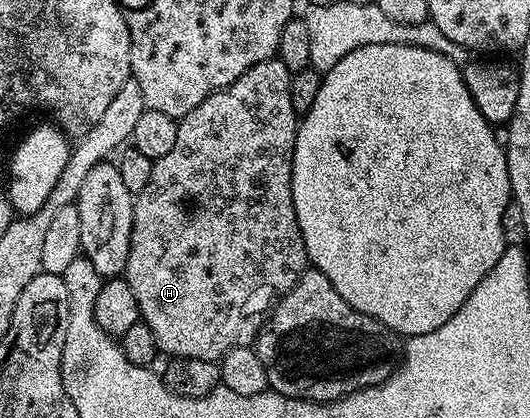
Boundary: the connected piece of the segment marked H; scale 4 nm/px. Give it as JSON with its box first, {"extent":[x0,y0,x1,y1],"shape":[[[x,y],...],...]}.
{"extent":[121,17,310,362],"shape":[[[292,17],[291,22],[285,24],[285,32],[281,32],[278,55],[269,60],[261,60],[261,64],[253,64],[253,68],[241,72],[241,76],[237,76],[233,84],[229,84],[223,90],[215,90],[205,100],[201,100],[201,104],[197,104],[193,112],[178,119],[173,148],[160,158],[154,159],[149,172],[149,182],[135,198],[131,243],[121,276],[133,292],[133,300],[137,300],[139,317],[149,328],[156,347],[162,353],[164,350],[167,356],[219,362],[233,348],[251,346],[275,303],[293,289],[303,271],[308,269],[307,249],[301,236],[301,228],[297,224],[297,212],[293,208],[291,191],[291,165],[299,122],[293,108],[293,100],[289,100],[289,84],[294,71],[308,69],[310,65],[309,28],[302,17]]]}

